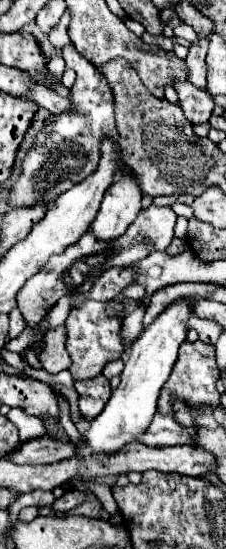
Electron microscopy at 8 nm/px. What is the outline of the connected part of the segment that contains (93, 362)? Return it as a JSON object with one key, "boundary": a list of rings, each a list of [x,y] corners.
{"boundary":[[[84,301],[84,305],[74,307],[64,323],[66,327],[66,349],[72,357],[70,373],[74,381],[90,379],[102,373],[104,365],[110,361],[116,361],[122,357],[122,339],[120,339],[120,329],[122,329],[122,319],[118,315],[108,315],[106,313],[106,303],[102,301]]]}

